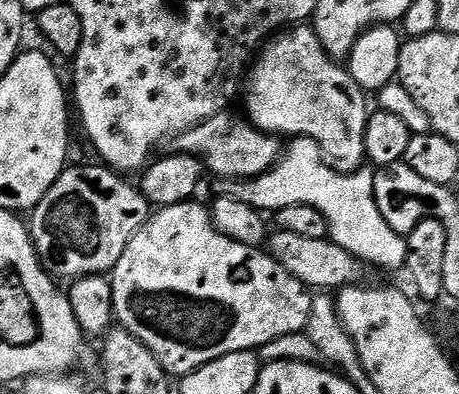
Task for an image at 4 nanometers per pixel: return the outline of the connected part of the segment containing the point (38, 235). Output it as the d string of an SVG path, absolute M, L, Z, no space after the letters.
M106 165L99 167L68 166L53 181L49 193L41 197L41 201L30 212L29 230L31 244L39 254L39 263L43 270L56 280L74 281L86 275L107 275L121 261L121 253L129 245L129 241L145 225L145 221L153 213L153 208L146 197L139 192L134 182L126 183L122 174L116 173Z

